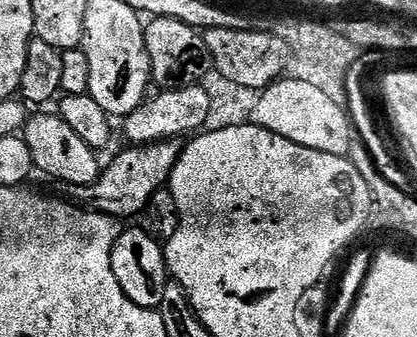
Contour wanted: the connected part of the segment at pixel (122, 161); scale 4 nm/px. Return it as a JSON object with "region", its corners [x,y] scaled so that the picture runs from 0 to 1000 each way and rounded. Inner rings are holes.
{"region":[[[388,418],[307,433],[307,448],[290,451],[259,496],[254,487],[252,504],[225,543],[187,558],[187,599],[216,623],[269,638],[288,656],[314,650],[321,638],[341,641],[367,579],[403,552],[424,460],[408,430],[408,421]]]}

